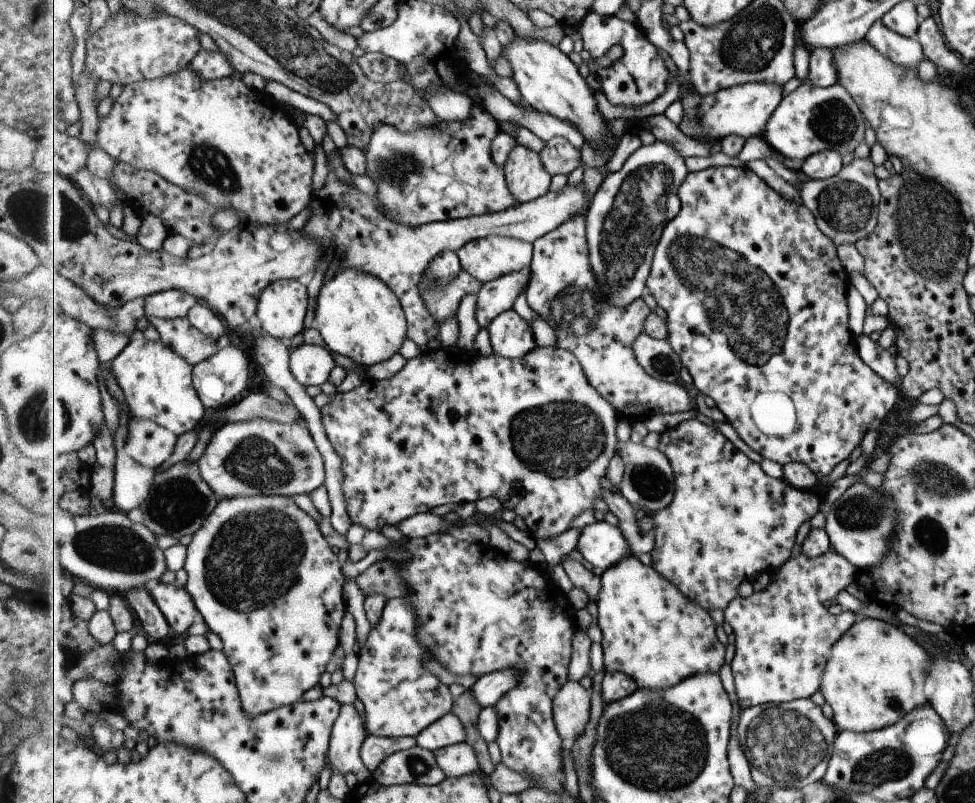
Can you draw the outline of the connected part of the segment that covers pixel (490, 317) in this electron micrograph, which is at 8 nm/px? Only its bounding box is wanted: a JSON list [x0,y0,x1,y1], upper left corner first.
[475,271,530,328]

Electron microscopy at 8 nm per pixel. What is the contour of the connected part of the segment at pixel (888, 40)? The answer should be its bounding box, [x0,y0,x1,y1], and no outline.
[864,18,925,70]

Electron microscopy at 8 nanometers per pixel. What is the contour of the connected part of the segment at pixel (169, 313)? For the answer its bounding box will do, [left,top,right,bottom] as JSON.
[145,289,197,320]

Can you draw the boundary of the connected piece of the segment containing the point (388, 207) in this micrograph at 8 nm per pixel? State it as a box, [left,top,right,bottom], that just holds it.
[365,106,518,226]

